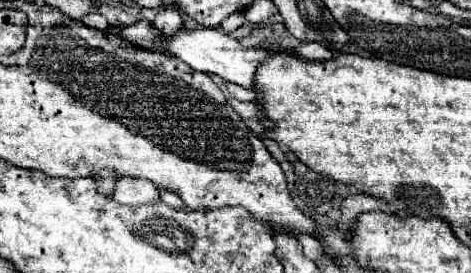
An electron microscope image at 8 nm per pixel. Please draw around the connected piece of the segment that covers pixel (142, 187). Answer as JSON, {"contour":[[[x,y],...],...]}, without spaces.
{"contour":[[[120,178],[114,190],[114,200],[120,204],[142,206],[142,204],[156,204],[160,202],[160,192],[150,180],[142,178]]]}

